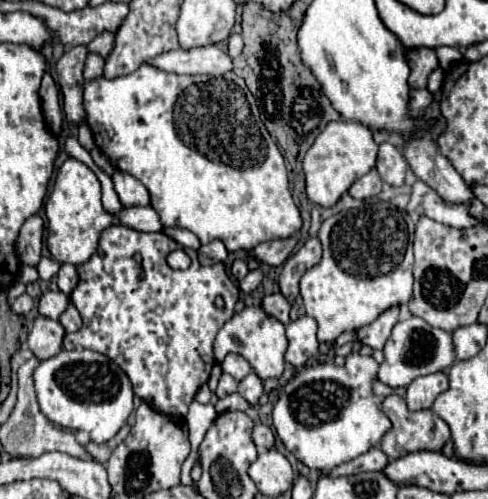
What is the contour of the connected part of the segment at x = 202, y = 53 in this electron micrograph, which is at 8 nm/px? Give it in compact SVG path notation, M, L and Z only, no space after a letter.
M206 46L206 48L192 48L190 52L170 50L154 60L150 60L156 68L162 68L166 72L174 74L206 74L206 76L220 76L228 70L232 70L230 56L220 50L218 46Z

